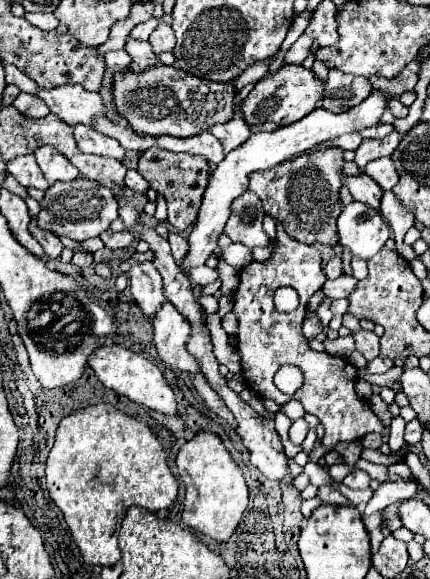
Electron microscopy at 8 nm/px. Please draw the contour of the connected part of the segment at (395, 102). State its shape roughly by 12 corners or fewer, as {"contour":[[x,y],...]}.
{"contour":[[396,96],[388,98],[388,110],[396,118],[408,116],[406,108]]}

